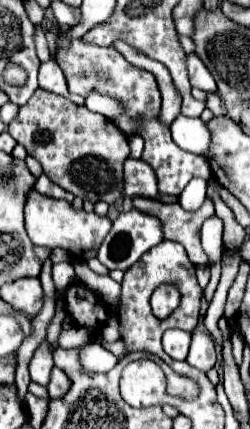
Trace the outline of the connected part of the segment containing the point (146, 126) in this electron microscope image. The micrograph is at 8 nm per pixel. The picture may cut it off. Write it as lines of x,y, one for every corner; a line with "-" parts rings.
64,31
58,33
56,39
56,63
60,65
68,91
80,97
88,97
92,91
98,91
102,95
110,95
118,103
122,103
124,113
113,120
124,135
134,135
137,132
144,139
144,153
142,159
154,169
158,177
158,189
160,193
168,195
180,195
188,181
192,177
204,177
210,179
210,163
204,157
190,155
188,151
182,151
170,137
170,127
160,121
160,91
156,85
156,79
150,71
138,69
132,63
124,59
122,53
118,53
114,47
100,47
94,43
86,43
82,39
66,41

